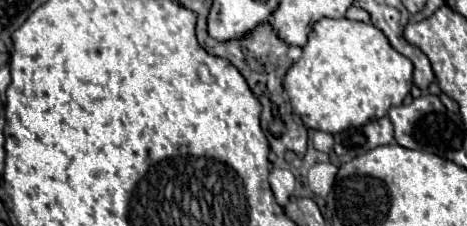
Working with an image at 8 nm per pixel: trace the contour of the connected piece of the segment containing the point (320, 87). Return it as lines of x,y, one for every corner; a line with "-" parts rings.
319,19
303,57
293,63
283,79
293,113
309,129
341,133
349,127
361,127
387,115
391,105
401,105
413,85
411,61
395,51
389,39
373,23
341,19

